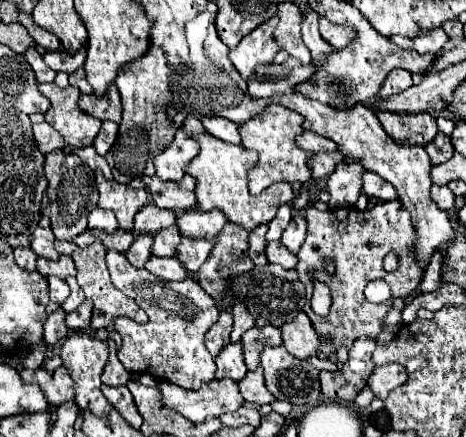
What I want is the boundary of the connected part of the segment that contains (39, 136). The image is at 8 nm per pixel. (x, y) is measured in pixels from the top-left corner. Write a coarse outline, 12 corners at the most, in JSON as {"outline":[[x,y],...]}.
{"outline":[[46,122],[34,124],[38,150],[64,148],[62,136]]}

